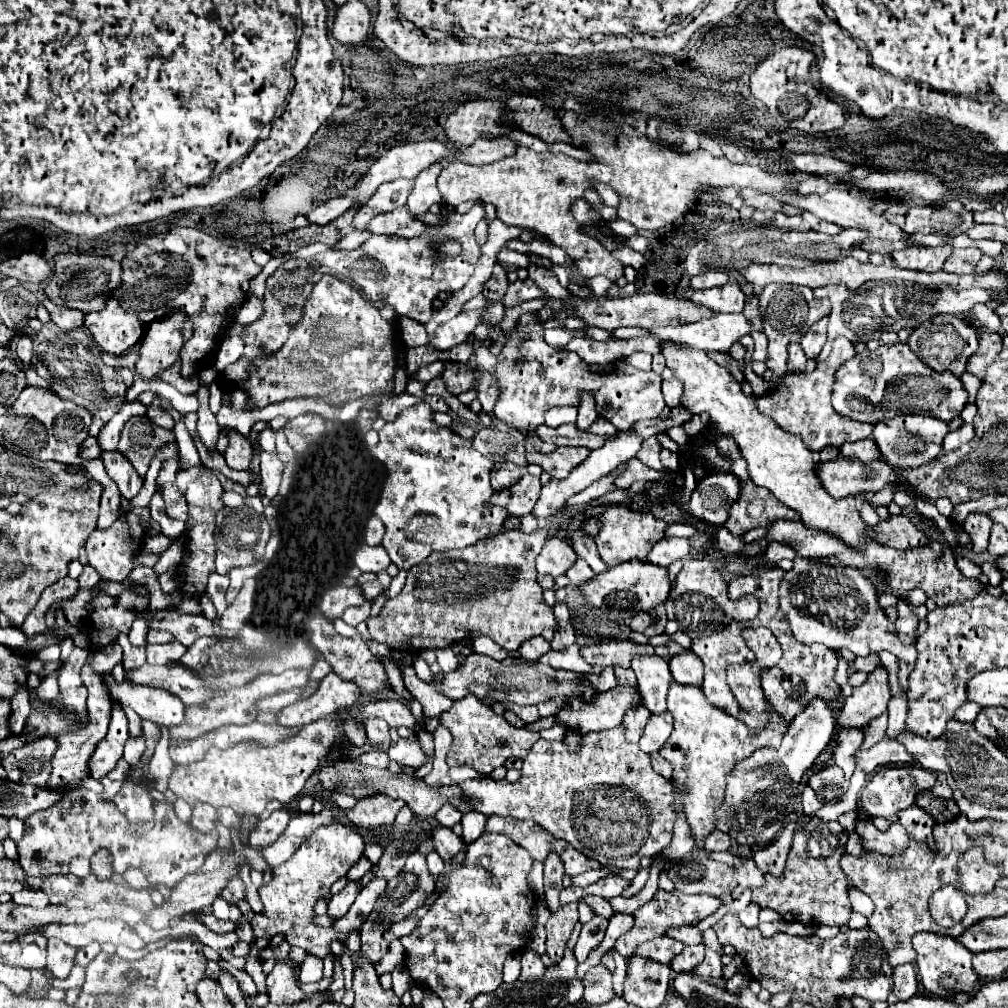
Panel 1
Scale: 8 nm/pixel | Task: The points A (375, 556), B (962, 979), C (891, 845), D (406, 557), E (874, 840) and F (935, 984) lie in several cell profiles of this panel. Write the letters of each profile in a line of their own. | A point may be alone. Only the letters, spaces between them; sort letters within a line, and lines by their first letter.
A
B F
C E
D

